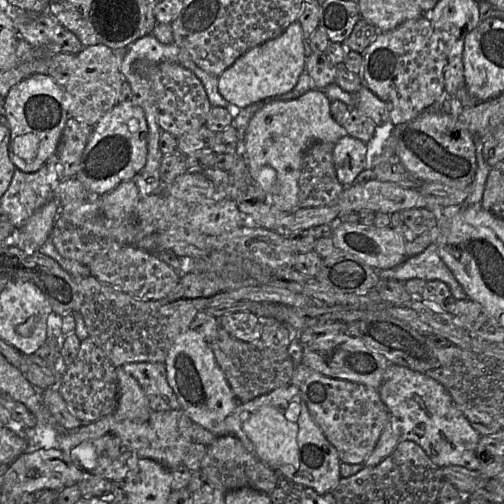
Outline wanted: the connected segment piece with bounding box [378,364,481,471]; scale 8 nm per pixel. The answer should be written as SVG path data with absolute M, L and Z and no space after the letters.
M390 364L378 394L390 417L398 421L401 440L418 444L438 467L454 465L479 470L476 448L481 435L455 405L443 385L420 372Z

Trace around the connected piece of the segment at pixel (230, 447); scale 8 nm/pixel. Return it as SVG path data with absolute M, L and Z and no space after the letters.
M231 434L216 436L213 443L207 446L200 468L207 484L224 493L240 488L251 488L268 495L278 487L278 474L262 462L255 453L248 452L237 437Z

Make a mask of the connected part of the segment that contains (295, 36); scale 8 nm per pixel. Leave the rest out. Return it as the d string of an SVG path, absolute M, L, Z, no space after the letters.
M298 21L276 38L251 48L218 76L218 92L229 103L245 108L289 92L305 69L303 32Z

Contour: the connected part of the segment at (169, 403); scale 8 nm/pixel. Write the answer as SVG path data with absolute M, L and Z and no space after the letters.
M133 362L124 364L122 368L138 381L152 411L182 409L168 384L164 363Z

